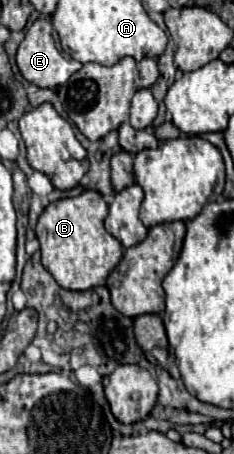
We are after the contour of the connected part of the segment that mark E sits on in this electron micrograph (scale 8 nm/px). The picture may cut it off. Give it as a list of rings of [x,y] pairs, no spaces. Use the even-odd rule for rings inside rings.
[[[37,19],[31,29],[27,31],[25,39],[21,41],[19,49],[17,49],[17,67],[19,67],[19,73],[23,75],[23,79],[27,79],[29,83],[41,87],[41,89],[55,89],[63,83],[69,81],[69,77],[81,69],[81,63],[71,59],[71,57],[65,57],[59,49],[57,49],[57,43],[53,39],[53,27],[51,27],[51,21],[49,19]]]

